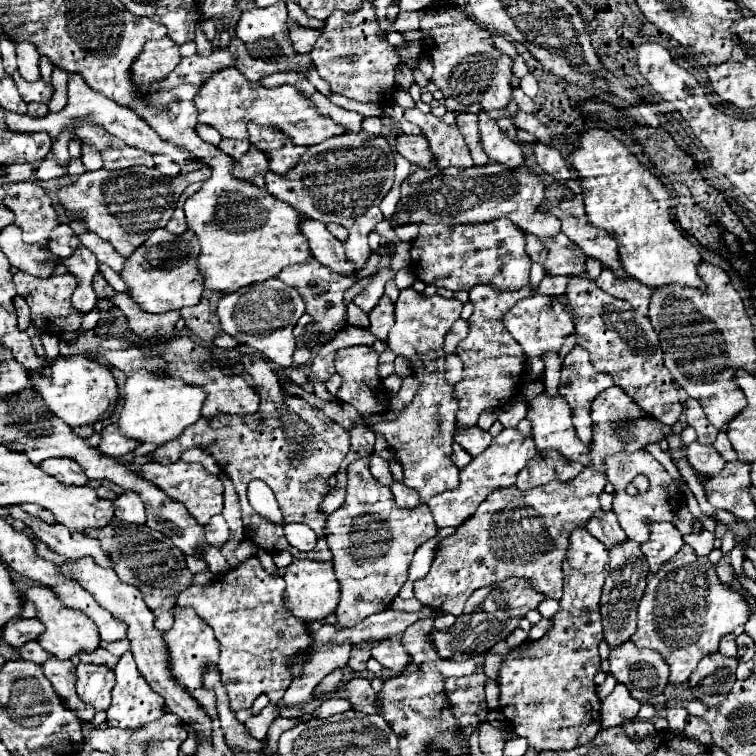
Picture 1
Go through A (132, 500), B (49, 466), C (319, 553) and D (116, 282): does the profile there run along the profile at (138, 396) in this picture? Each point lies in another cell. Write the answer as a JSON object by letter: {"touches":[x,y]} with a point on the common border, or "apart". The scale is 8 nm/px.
{"A":"apart","B":"apart","C":{"touches":[179,434]},"D":"apart"}

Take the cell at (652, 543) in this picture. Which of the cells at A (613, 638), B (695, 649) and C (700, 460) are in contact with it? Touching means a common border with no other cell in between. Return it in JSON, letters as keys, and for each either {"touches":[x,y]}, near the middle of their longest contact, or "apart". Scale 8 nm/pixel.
{"A":{"touches":[645,558]},"B":{"touches":[663,564]},"C":"apart"}

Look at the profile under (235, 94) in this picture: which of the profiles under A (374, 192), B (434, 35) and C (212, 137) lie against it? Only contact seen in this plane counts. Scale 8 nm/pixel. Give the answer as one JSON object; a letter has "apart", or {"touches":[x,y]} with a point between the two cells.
{"A":{"touches":[327,139]},"B":"apart","C":{"touches":[213,127]}}

